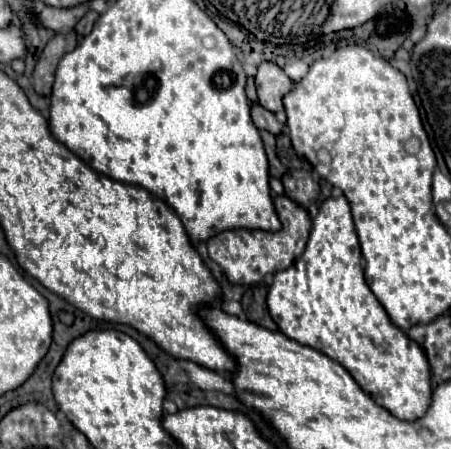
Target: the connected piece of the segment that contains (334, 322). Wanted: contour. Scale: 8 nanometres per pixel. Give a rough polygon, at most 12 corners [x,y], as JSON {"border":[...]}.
{"border":[[323,201],[273,321],[415,421],[431,369],[369,289],[351,207]]}

